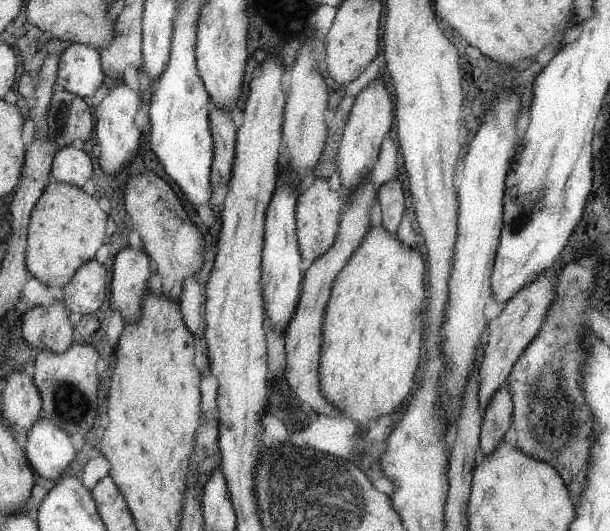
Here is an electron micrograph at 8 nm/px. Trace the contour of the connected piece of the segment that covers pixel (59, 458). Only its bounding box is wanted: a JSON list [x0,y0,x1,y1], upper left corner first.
[26,417,76,479]

